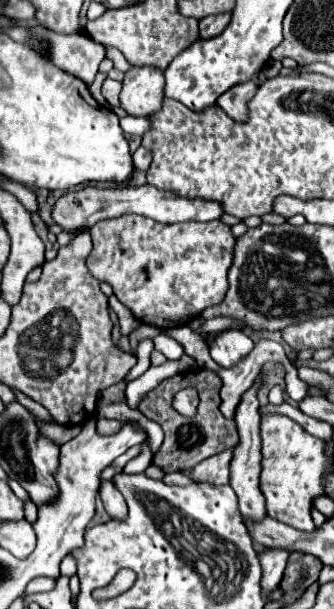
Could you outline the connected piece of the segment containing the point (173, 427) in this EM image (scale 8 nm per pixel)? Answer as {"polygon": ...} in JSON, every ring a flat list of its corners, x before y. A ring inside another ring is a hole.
{"polygon":[[195,368,195,370,189,370,185,374,177,374,177,376,165,378,157,388,147,392,143,396,143,400,139,402,139,412,145,414,147,418,155,420,165,432,165,442,163,442,157,458,153,460,157,466,165,468,165,472,175,472,179,468,191,468,197,462,213,456,215,452,225,452,225,450,233,448,239,442,235,422,223,418,221,412,219,412,219,404,221,404,219,390,221,390,221,380,219,380,219,376,215,372,203,370,203,368],[189,386,197,388,199,398,201,398,197,414,191,416,191,418,181,416,171,406,173,396,179,392,179,388,189,388]]}

